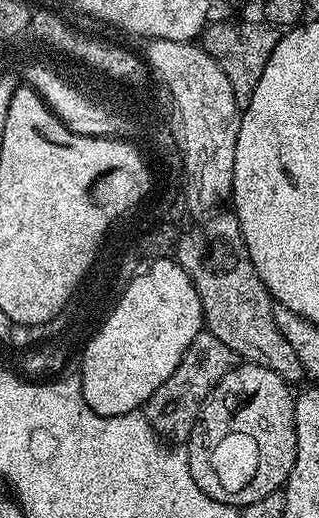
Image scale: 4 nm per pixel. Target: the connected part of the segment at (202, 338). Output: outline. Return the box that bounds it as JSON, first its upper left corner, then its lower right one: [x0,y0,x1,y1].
[145,330,236,441]

